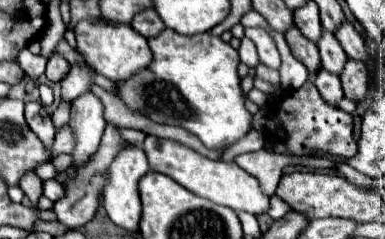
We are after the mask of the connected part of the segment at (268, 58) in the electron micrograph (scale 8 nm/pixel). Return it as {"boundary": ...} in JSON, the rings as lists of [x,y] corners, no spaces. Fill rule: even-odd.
{"boundary":[[[246,28],[246,36],[256,44],[262,64],[266,64],[270,68],[280,68],[280,64],[282,64],[280,52],[278,52],[276,42],[274,42],[274,38],[270,36],[268,30],[264,30],[264,28]]]}

